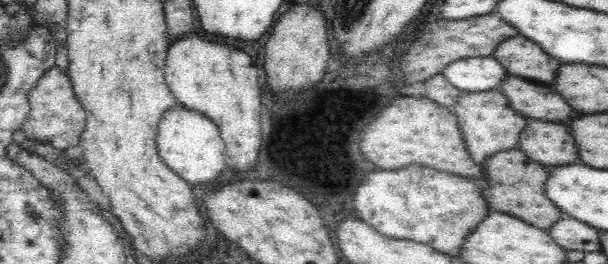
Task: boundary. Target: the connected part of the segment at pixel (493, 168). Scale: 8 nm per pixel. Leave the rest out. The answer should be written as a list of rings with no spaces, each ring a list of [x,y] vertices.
[[[512,148],[498,151],[486,157],[480,167],[484,174],[484,181],[480,182],[483,199],[490,211],[516,216],[544,231],[563,218],[544,194],[544,185],[549,177],[548,168],[532,162],[522,150]]]

